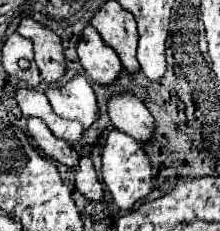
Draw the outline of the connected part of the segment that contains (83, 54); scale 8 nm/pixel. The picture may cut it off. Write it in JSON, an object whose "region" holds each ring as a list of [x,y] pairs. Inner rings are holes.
{"region":[[[86,25],[82,31],[82,39],[78,43],[78,59],[84,71],[102,85],[112,83],[122,69],[116,51],[102,41],[92,25]]]}

